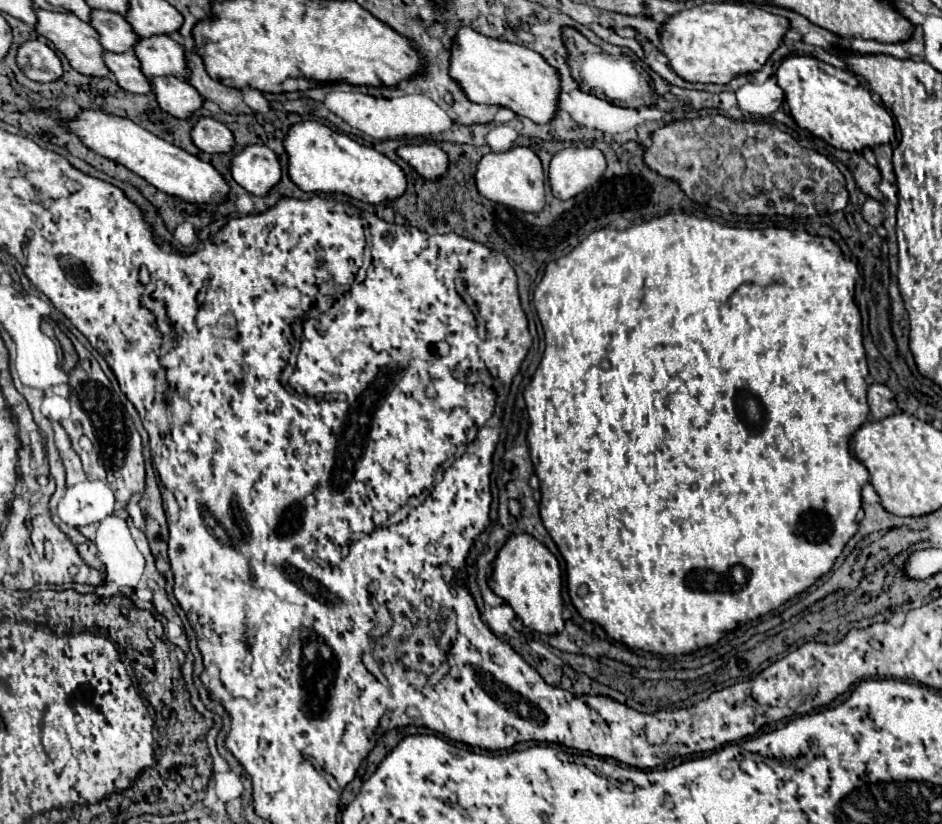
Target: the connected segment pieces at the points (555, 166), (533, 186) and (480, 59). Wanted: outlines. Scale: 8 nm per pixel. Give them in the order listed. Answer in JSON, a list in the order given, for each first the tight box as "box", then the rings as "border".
[{"box":[550,148,606,200],"border":[[[564,148],[550,162],[550,186],[556,198],[568,200],[584,192],[606,172],[606,158],[598,148]]]},{"box":[476,146,546,212],"border":[[[516,146],[508,152],[486,154],[476,170],[476,186],[484,198],[522,212],[540,212],[546,202],[542,162],[530,148]]]},{"box":[450,28,560,124],"border":[[[460,28],[452,44],[450,76],[464,88],[468,100],[510,108],[518,116],[536,120],[536,124],[548,124],[558,112],[560,76],[556,68],[522,44],[488,38],[472,28]]]}]

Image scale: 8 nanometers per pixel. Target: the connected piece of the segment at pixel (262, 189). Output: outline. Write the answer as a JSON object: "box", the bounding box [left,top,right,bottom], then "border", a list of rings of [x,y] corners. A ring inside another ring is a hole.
{"box":[230,144,282,196],"border":[[[262,144],[248,146],[234,156],[230,170],[234,180],[254,196],[266,196],[282,178],[278,156]]]}

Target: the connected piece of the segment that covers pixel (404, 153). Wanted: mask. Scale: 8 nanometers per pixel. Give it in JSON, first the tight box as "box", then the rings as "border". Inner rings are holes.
{"box":[398,144,448,180],"border":[[[436,144],[402,146],[398,148],[398,156],[414,166],[426,180],[438,180],[448,172],[448,154]]]}

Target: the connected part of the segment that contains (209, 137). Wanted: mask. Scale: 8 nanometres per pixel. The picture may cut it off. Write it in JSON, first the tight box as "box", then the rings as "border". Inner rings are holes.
{"box":[192,118,236,154],"border":[[[200,118],[192,128],[192,140],[202,152],[210,154],[228,154],[236,144],[230,128],[214,118]]]}

